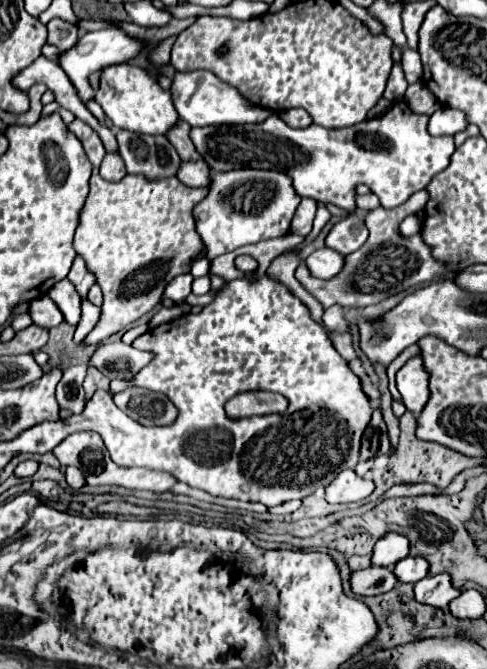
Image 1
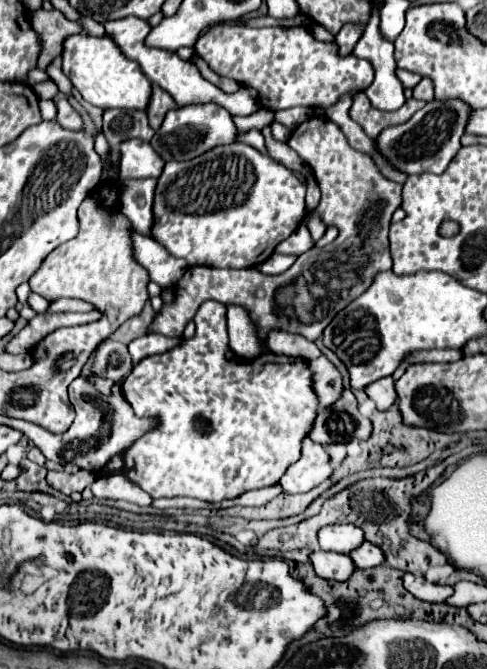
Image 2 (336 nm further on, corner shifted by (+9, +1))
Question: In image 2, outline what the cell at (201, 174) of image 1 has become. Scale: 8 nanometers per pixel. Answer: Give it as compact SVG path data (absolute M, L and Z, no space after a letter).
M128 139L120 143L120 177L142 179L160 177L164 169L164 159L142 139Z

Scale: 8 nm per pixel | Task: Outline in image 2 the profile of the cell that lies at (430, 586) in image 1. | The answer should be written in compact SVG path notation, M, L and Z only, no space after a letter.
M404 573L404 589L428 603L442 603L452 595L452 587L430 583L422 575L414 575L414 573Z

